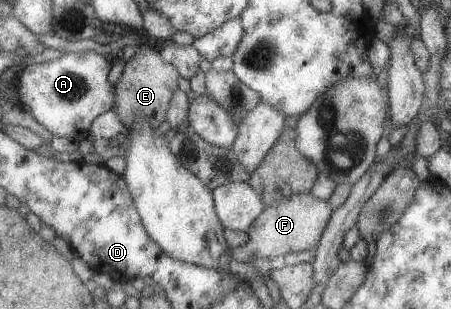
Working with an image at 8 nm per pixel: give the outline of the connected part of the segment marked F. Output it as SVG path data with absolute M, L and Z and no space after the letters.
M311 193L278 198L266 205L248 228L248 241L244 245L231 248L231 256L236 261L246 263L255 259L283 257L293 251L314 251L333 211L327 201L319 200Z

